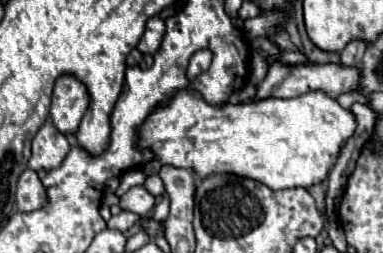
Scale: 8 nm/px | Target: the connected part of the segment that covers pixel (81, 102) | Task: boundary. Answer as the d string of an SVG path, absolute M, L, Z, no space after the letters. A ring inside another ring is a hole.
M74 76L58 78L58 82L54 86L52 108L50 108L54 126L64 136L76 134L88 104L90 104L90 96L82 82L78 82Z

